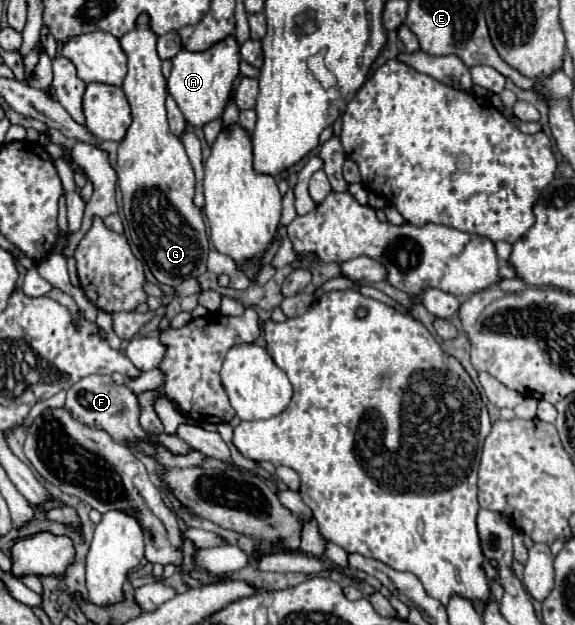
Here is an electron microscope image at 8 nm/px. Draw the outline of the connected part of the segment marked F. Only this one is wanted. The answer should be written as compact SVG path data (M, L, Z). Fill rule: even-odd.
M88 375L88 377L82 377L80 381L76 381L68 389L64 409L80 423L84 423L88 427L104 429L118 443L126 443L126 441L132 443L136 437L146 435L138 423L140 407L138 407L136 395L130 389L126 389L124 385L114 383L114 379L110 375Z

